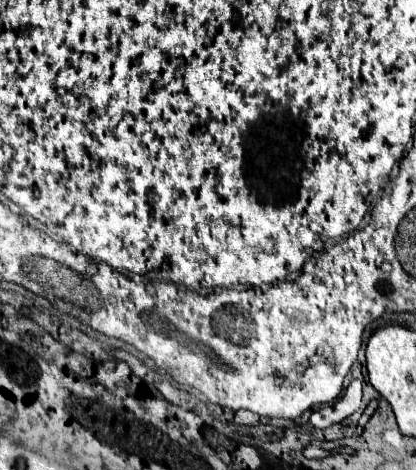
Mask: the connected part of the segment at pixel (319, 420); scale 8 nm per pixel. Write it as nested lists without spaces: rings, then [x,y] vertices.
[[[352,379],[352,383],[346,387],[344,395],[338,401],[334,401],[332,405],[326,405],[310,415],[310,423],[316,429],[326,429],[334,423],[340,423],[342,419],[346,419],[348,415],[352,415],[354,411],[360,409],[360,401],[362,401],[362,381]]]

